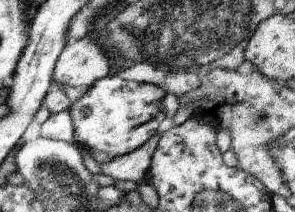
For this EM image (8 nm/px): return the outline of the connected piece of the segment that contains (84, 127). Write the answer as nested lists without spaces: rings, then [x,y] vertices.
[[[117,73],[96,80],[81,98],[70,104],[71,108],[68,109],[75,141],[99,164],[107,164],[118,156],[131,155],[164,126],[165,95],[165,90],[160,86],[125,80]]]

